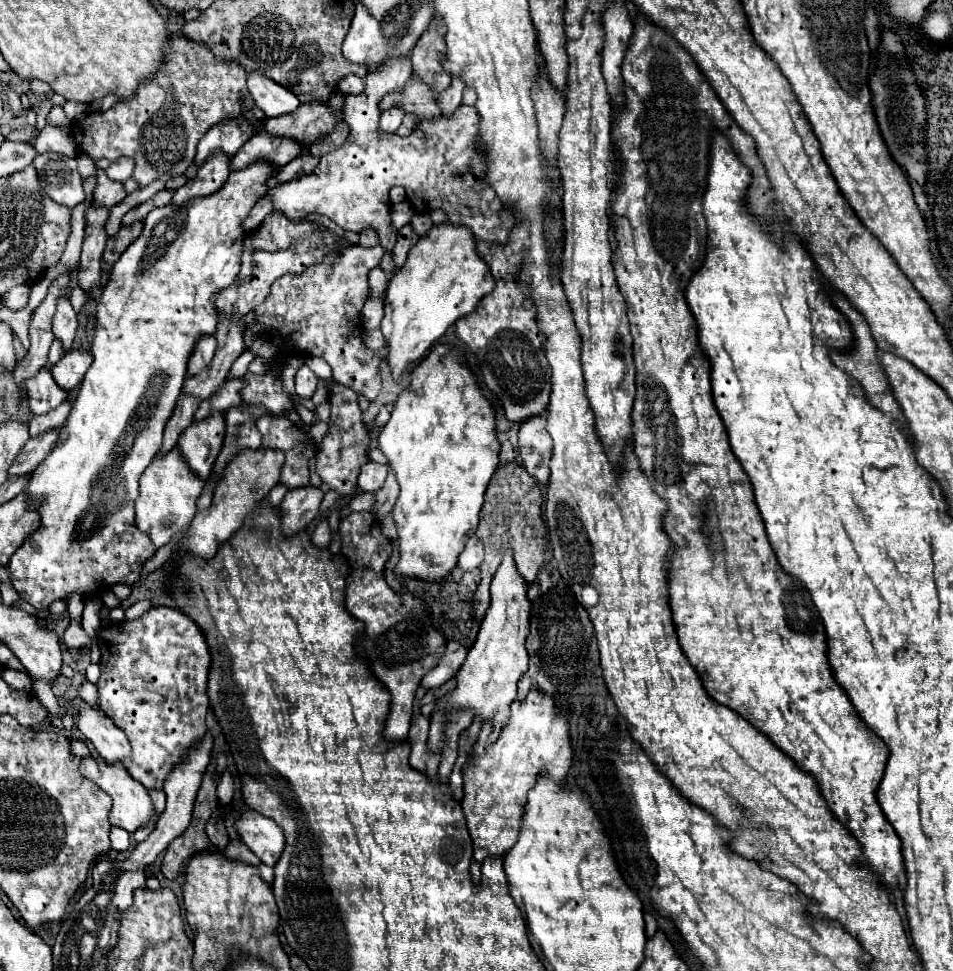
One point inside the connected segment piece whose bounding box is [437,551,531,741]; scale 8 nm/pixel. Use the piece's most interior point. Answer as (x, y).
(487, 682)

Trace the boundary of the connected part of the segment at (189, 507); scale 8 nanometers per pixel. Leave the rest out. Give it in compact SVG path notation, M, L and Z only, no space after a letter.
M173 447L165 455L157 453L139 479L139 497L135 501L137 527L153 539L153 545L157 549L163 547L177 531L181 531L185 525L191 523L195 515L195 501L205 487L205 481L193 475L189 465L181 457L183 455L179 447Z

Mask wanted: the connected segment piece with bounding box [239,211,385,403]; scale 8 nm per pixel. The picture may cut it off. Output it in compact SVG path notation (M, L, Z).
M273 211L265 217L261 227L245 239L245 251L243 251L243 263L241 263L241 275L249 275L253 269L251 263L251 251L265 249L285 249L291 247L299 237L311 235L313 231L319 231L321 237L327 243L327 255L323 263L317 267L309 267L303 275L285 274L277 279L270 289L270 294L261 307L255 311L255 321L259 321L267 333L273 337L273 343L279 347L285 355L315 355L325 359L333 369L333 379L355 393L361 393L367 397L367 401L375 401L375 397L381 391L381 377L379 377L379 353L365 349L363 345L363 329L361 329L361 309L367 299L369 283L367 273L379 265L385 249L381 245L375 247L363 247L363 245L349 245L341 251L335 251L333 247L333 235L327 231L327 227L311 221L293 223L283 213Z

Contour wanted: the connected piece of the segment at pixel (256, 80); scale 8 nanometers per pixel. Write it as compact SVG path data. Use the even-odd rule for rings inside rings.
M253 71L247 73L247 89L253 95L255 105L265 113L265 117L279 117L291 113L299 103L299 99L273 79Z

